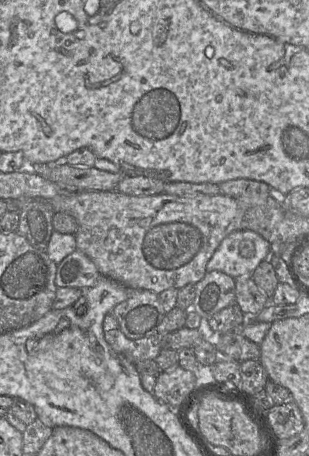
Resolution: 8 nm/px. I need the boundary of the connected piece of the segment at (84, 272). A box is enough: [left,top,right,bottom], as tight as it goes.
[57,249,102,289]

